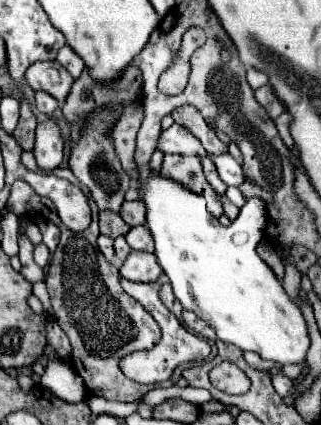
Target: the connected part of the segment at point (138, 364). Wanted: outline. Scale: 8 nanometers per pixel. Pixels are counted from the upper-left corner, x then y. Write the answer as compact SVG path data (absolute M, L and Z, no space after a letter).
M121 279L121 287L123 287L123 291L127 291L127 295L133 295L133 299L139 301L139 303L145 307L145 311L147 311L147 313L159 323L159 327L161 327L161 341L159 341L155 347L151 347L151 349L147 349L147 351L135 351L135 353L125 355L123 359L119 359L119 367L121 367L121 371L125 373L125 377L129 377L129 379L133 379L133 381L137 381L137 383L153 385L153 383L167 381L167 379L171 377L173 369L175 369L179 363L207 361L207 357L209 357L209 353L211 353L211 345L209 345L203 337L199 337L199 335L187 331L187 329L175 319L175 315L171 315L171 311L159 301L159 295L157 295L157 293L159 293L159 287L161 287L159 281L155 281L155 283L133 283L133 281Z

